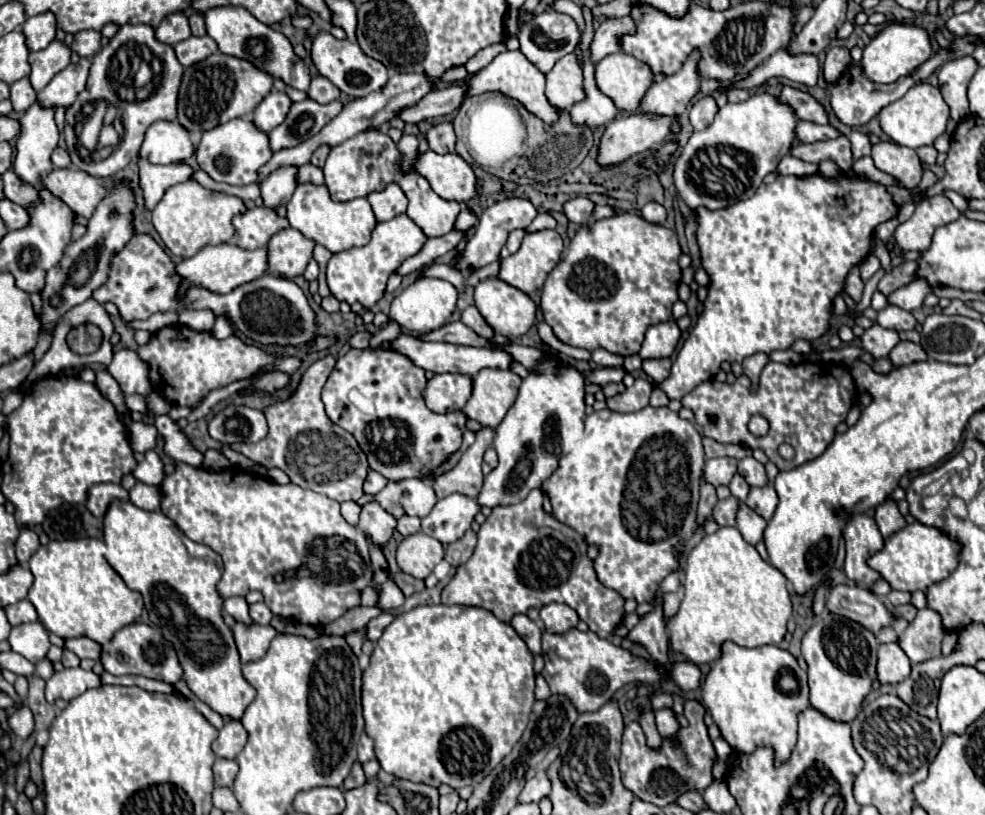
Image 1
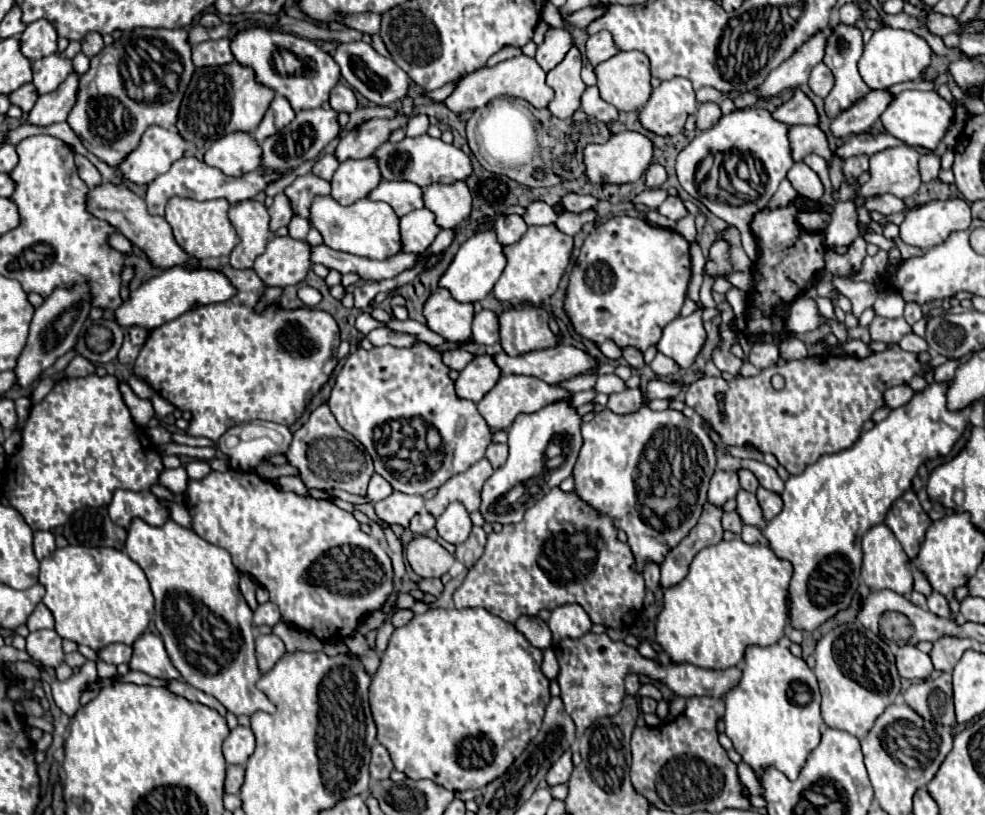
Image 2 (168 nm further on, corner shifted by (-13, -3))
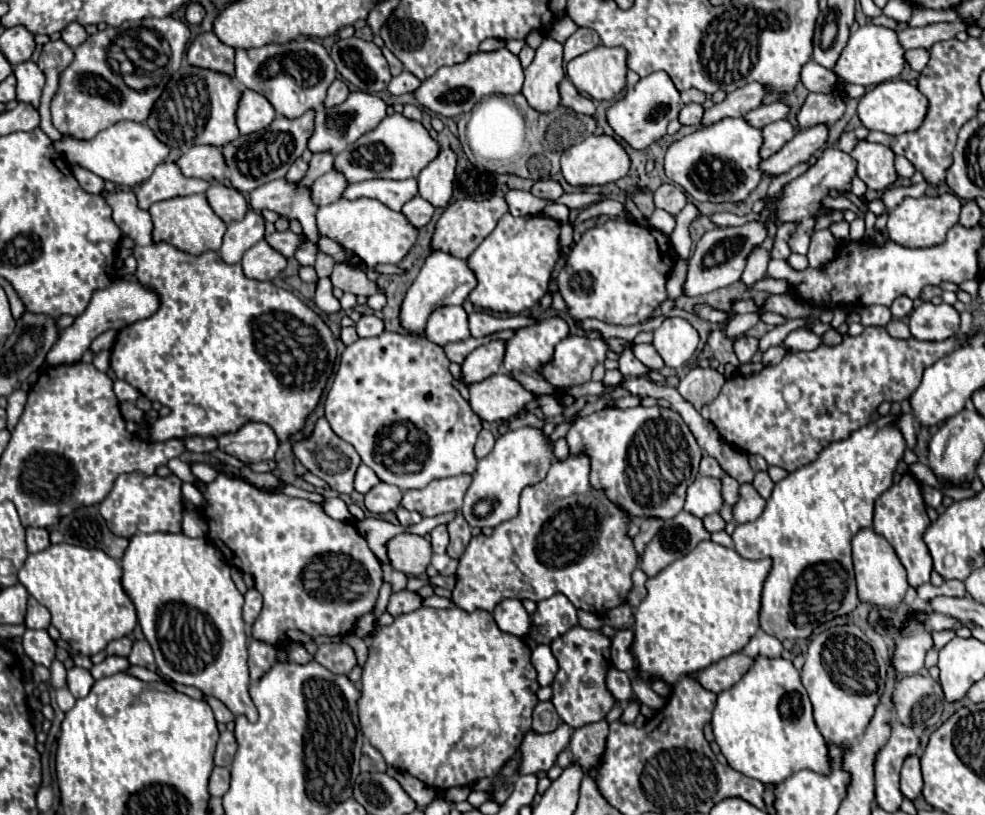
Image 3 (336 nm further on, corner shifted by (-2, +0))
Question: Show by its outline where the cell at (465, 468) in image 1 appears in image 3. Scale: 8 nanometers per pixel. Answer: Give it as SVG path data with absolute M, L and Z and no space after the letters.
M472 475L436 479L424 489L406 491L402 497L402 507L408 511L418 511L422 517L438 517L448 511L460 511L462 497L470 481Z

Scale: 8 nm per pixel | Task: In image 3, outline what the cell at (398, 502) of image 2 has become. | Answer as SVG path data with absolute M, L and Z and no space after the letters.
M378 483L374 489L366 493L366 509L376 515L396 511L400 507L400 501L402 501L402 491L386 483Z

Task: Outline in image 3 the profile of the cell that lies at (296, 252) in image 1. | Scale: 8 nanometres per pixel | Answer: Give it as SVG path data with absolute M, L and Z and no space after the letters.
M266 239L258 241L242 257L244 273L250 279L258 279L258 281L272 281L272 279L276 279L286 269L286 265L288 265L286 257L280 251L272 249Z

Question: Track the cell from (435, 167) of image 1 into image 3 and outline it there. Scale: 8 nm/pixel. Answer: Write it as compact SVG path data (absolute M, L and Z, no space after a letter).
M400 113L388 115L378 129L364 133L354 145L348 145L336 155L334 169L344 173L348 183L368 181L368 179L408 179L418 177L418 173L440 155L440 145L430 137L430 133L418 121L410 121Z

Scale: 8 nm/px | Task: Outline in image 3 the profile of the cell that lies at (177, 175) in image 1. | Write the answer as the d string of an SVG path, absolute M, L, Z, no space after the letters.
M164 161L156 167L152 177L144 181L136 193L138 207L148 209L156 201L180 197L180 195L194 195L194 193L206 193L210 185L216 181L186 177L180 167L172 161Z

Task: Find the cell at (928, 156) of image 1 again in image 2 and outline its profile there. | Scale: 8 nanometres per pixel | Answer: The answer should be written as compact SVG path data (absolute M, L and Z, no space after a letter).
M927 154L927 156L921 156L919 158L919 176L923 182L931 182L937 178L939 174L939 164L941 164L941 158L935 156L935 154Z

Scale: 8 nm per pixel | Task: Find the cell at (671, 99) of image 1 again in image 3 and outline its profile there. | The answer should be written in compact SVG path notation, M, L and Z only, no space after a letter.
M656 71L648 77L642 77L634 87L626 91L622 99L618 99L608 111L608 123L624 141L628 141L634 149L646 149L654 141L666 135L666 127L672 119L678 117L682 109L682 99L672 79L664 71Z

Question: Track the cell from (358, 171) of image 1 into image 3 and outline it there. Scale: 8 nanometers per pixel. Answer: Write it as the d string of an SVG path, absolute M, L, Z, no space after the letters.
M330 171L330 173L324 173L322 177L318 177L314 181L314 185L310 187L312 191L312 201L320 207L320 205L330 205L334 201L338 201L344 193L344 189L348 187L348 181L346 177L342 177L342 173L338 171Z

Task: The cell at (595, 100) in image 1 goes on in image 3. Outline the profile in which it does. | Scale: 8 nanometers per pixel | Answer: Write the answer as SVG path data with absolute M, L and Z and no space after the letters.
M568 79L560 83L560 99L562 99L562 105L574 109L576 113L582 113L582 115L596 113L596 103L590 97L578 93L578 89L574 89L574 85Z

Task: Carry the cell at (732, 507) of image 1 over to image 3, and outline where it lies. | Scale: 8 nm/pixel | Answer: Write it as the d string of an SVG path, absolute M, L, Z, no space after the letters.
M714 513L714 515L708 515L708 517L704 517L702 521L704 521L704 527L706 527L710 533L714 533L714 531L722 531L722 529L726 527L724 519L722 519L718 513Z

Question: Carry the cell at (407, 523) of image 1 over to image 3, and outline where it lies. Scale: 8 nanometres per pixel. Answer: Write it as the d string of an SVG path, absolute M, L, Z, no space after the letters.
M400 507L400 509L396 511L396 517L398 517L398 521L400 521L402 527L410 527L410 525L414 525L414 523L418 523L418 521L422 519L420 513L408 511L408 509L404 509L404 507Z

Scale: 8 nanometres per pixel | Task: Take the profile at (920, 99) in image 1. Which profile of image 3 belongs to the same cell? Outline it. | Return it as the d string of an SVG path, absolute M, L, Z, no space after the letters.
M902 79L876 85L858 103L858 117L862 125L888 135L902 135L920 129L926 115L928 115L928 99L918 91L916 85L910 85Z

